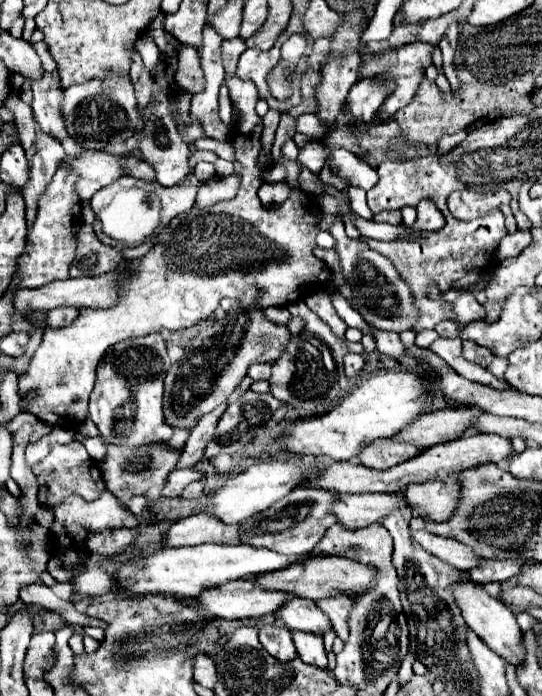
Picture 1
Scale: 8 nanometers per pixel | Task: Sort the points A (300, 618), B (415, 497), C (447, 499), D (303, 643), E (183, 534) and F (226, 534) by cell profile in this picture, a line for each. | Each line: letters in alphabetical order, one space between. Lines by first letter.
A
B C
D
E F

